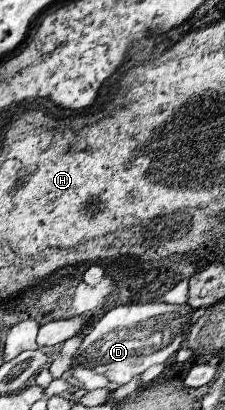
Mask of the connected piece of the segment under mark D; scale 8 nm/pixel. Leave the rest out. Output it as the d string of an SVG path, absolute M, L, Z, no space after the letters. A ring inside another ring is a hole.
M149 302L149 304L129 304L117 306L109 310L93 330L83 338L77 354L75 366L85 366L103 374L109 382L127 384L133 376L141 374L153 364L165 362L171 354L175 354L185 342L191 326L193 326L193 308L187 304L165 304L165 302ZM141 348L153 348L157 358L145 358Z

